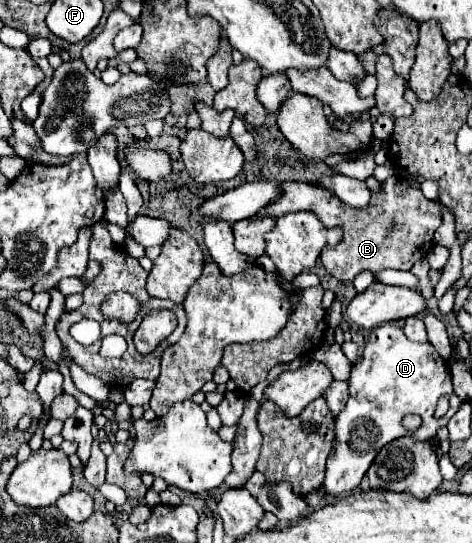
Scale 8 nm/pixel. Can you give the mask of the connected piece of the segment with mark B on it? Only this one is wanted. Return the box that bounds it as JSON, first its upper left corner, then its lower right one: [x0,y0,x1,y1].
[265,176,441,282]

